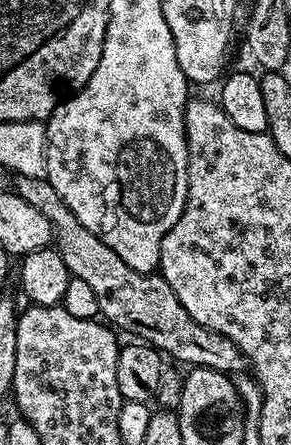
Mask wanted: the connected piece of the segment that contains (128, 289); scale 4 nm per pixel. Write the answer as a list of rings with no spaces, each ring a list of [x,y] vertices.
[[[18,176],[16,180],[17,196],[47,215],[53,224],[55,248],[61,254],[63,263],[74,278],[83,280],[91,287],[98,301],[98,314],[110,326],[116,327],[122,334],[130,333],[133,336],[130,338],[138,342],[161,350],[166,358],[174,357],[173,361],[182,366],[214,369],[230,375],[246,372],[247,362],[239,347],[235,347],[231,339],[195,323],[195,319],[187,315],[183,303],[179,303],[175,291],[171,291],[164,277],[156,272],[140,273],[127,267],[127,263],[123,263],[123,259],[119,259],[119,255],[115,255],[107,243],[91,235],[87,227],[78,223],[67,203],[59,199],[55,187],[51,187],[51,183],[44,177]]]

